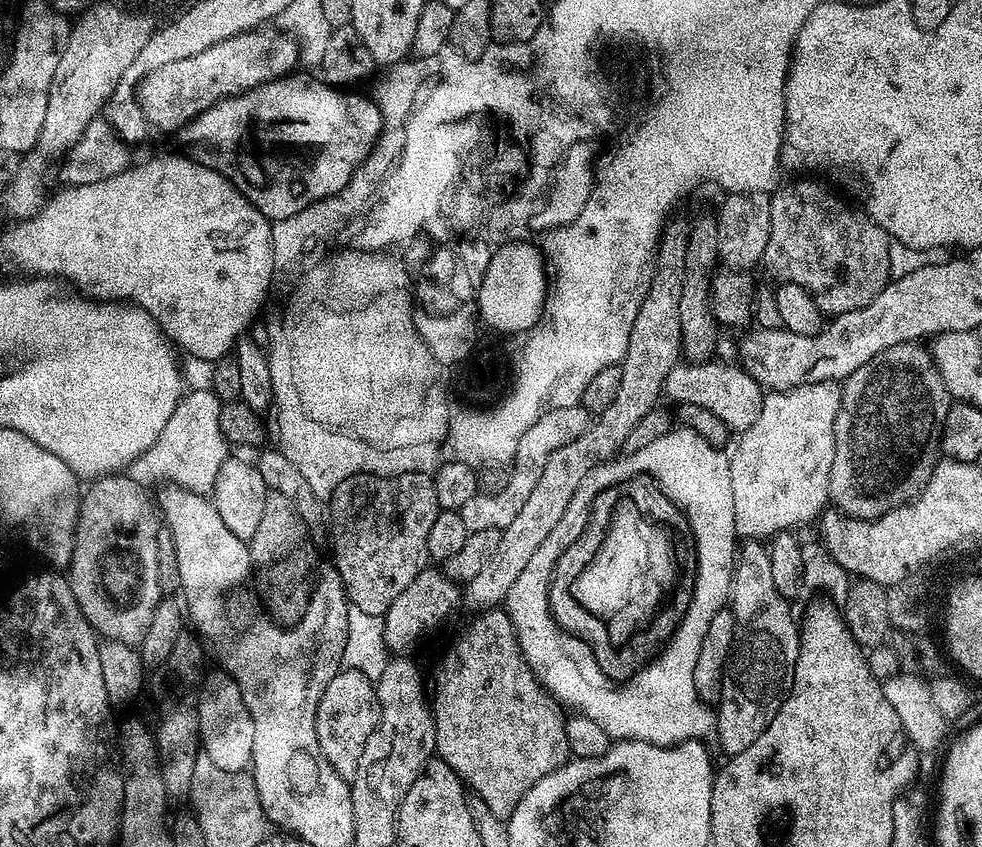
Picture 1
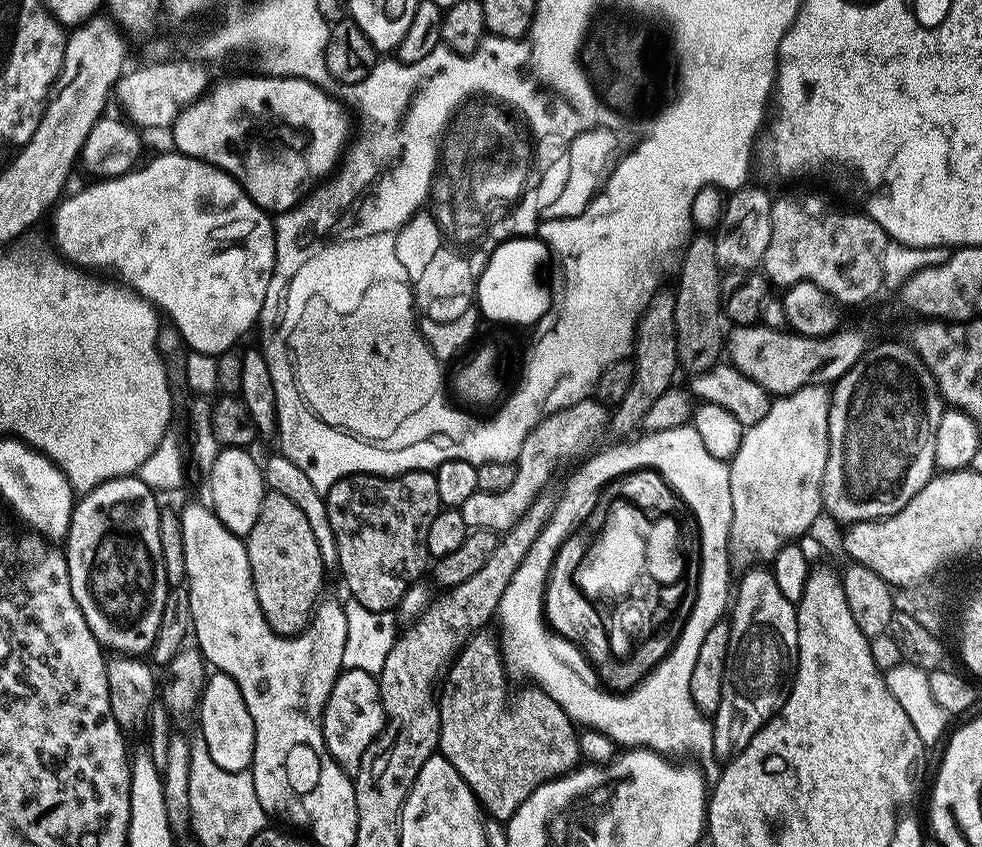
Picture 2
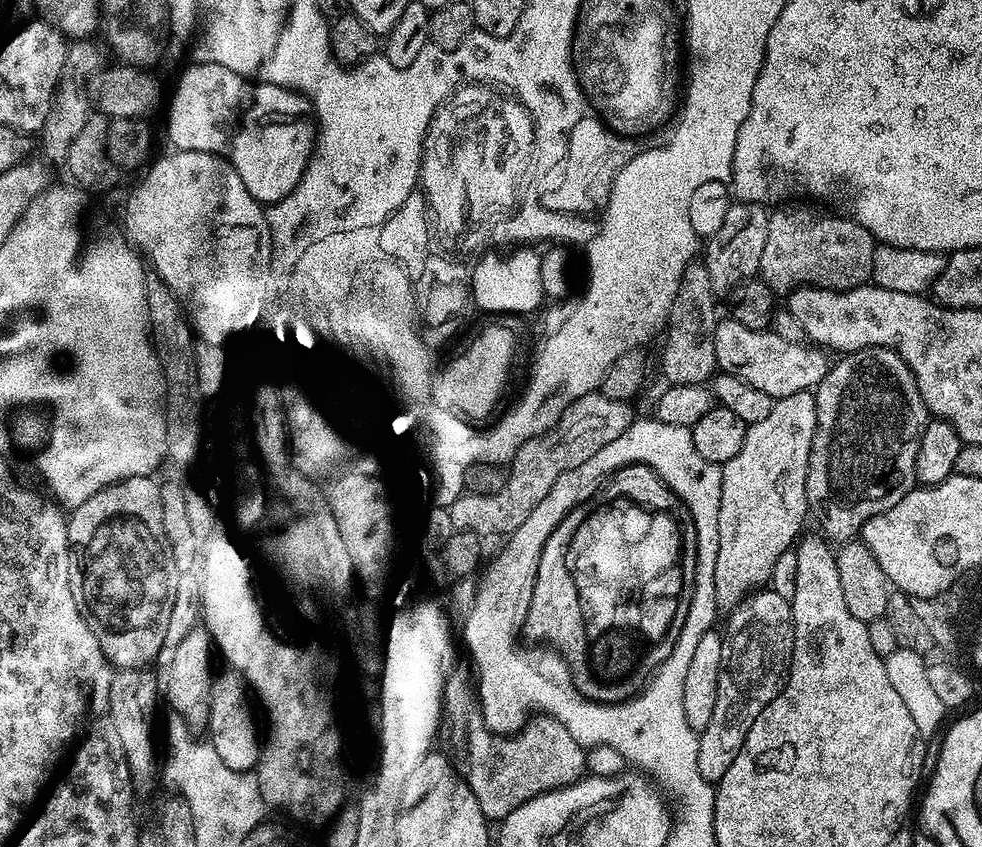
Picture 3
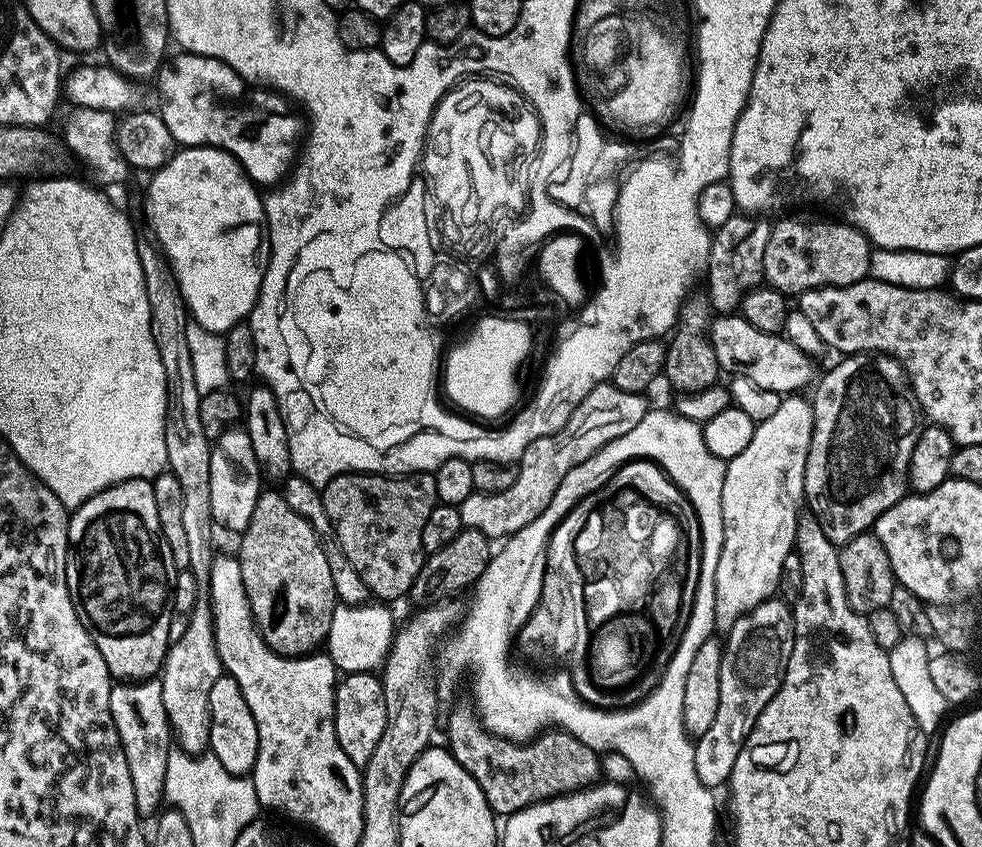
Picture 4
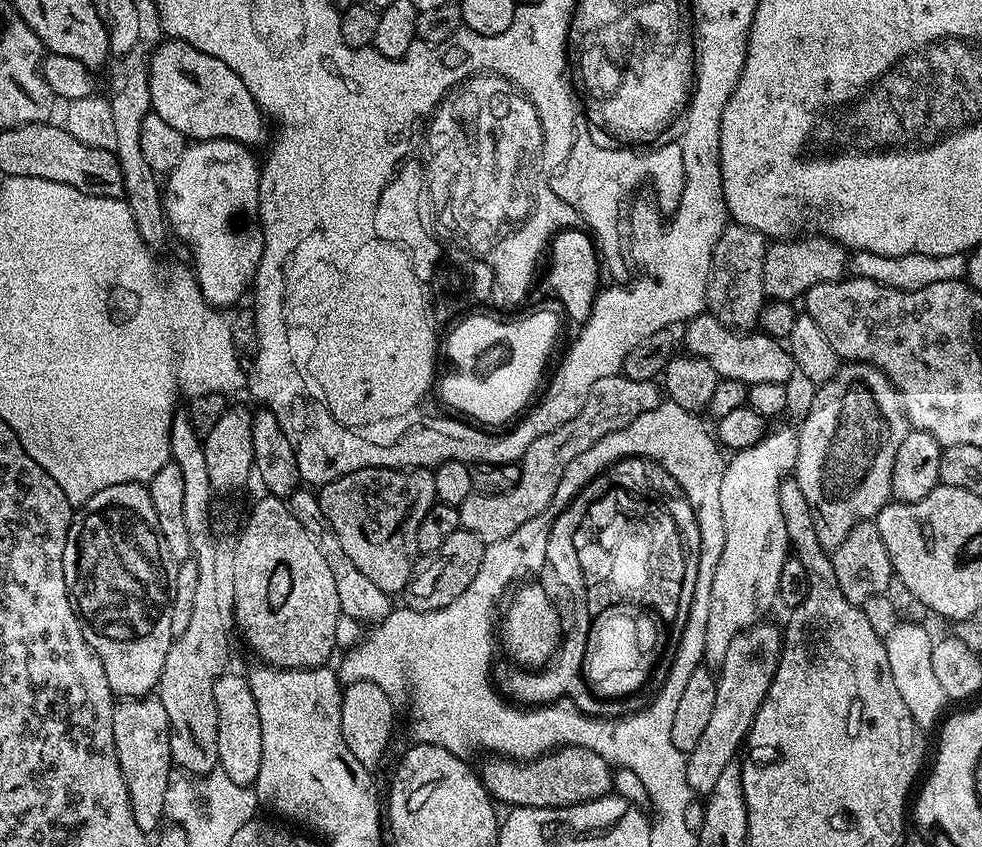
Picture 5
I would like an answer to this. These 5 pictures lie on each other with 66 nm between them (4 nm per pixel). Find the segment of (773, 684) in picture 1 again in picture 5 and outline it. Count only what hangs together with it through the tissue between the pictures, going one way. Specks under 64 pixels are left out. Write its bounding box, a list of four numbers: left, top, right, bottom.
[686,623,782,793]

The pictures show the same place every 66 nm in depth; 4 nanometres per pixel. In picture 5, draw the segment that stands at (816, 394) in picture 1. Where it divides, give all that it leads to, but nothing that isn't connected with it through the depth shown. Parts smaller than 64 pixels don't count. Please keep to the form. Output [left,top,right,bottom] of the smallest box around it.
[704,428,800,666]

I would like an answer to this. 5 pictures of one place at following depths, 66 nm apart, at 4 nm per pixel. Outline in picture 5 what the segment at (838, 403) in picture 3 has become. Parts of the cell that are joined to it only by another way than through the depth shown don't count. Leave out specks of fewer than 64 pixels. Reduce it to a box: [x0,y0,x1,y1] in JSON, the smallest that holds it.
[794,362,910,554]

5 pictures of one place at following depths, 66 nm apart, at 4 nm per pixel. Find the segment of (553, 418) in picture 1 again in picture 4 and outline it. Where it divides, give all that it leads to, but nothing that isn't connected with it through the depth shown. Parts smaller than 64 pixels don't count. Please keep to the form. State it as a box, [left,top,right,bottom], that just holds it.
[458,392,650,538]

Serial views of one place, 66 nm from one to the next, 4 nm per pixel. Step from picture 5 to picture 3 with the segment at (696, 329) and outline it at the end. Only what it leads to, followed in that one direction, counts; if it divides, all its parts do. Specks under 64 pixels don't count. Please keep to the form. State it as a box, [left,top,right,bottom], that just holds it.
[714,319,830,398]

